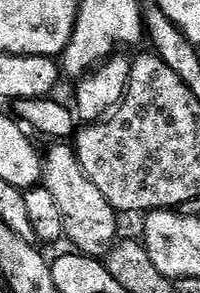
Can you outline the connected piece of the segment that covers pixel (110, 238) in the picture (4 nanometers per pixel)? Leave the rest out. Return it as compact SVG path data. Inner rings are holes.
M56 142L51 146L53 148L43 157L42 186L50 190L50 194L54 194L58 207L62 209L67 243L72 243L69 245L85 256L103 257L118 239L118 213L110 206L110 202L106 202L106 194L102 194L102 190L98 190L98 186L94 186L94 182L90 182L90 178L82 170L75 147L68 142Z

